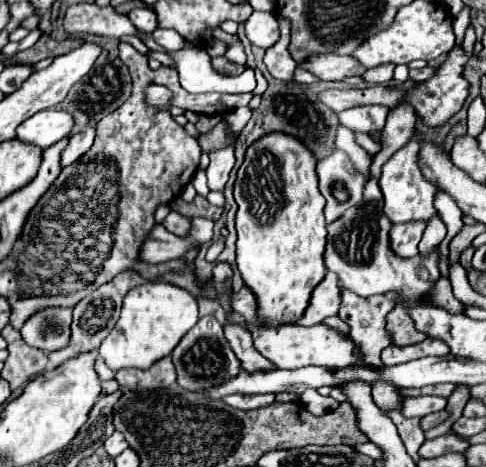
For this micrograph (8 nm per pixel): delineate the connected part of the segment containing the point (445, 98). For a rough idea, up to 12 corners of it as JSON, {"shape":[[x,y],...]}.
{"shape":[[454,47],[436,75],[410,89],[408,101],[424,125],[436,127],[468,97]]}

